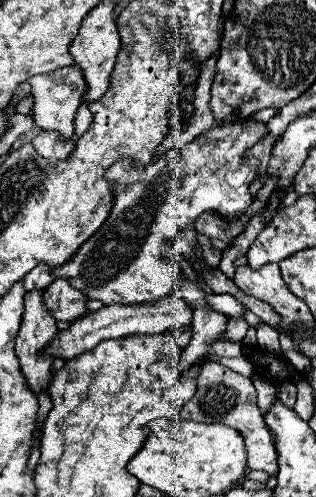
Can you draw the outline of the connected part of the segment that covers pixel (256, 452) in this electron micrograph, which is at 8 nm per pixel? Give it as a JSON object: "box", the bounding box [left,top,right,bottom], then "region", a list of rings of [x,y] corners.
{"box":[181,362,277,476],"region":[[[205,362],[201,366],[197,378],[197,392],[195,396],[183,406],[181,418],[195,420],[195,422],[221,422],[237,430],[245,440],[247,450],[247,466],[249,470],[267,470],[269,476],[277,474],[277,452],[271,442],[271,434],[265,426],[265,420],[257,408],[257,392],[251,378],[245,378],[219,362]]]}

